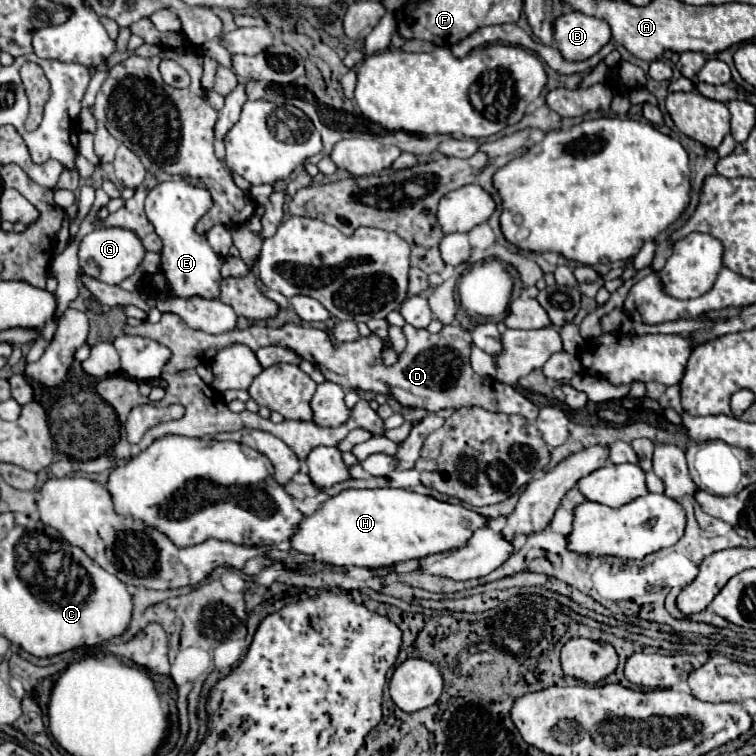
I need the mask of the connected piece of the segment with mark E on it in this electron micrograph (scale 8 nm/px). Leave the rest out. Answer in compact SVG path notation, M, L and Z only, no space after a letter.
M186 180L178 182L162 182L152 188L146 198L146 216L154 224L156 234L162 238L162 274L170 284L172 292L180 292L184 296L198 298L220 298L220 266L222 258L210 248L206 236L194 232L196 222L202 214L212 206L210 192L204 188L196 188Z

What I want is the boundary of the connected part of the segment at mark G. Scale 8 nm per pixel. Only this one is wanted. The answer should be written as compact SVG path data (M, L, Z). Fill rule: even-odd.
M112 226L112 228L94 228L90 234L86 234L80 242L80 268L88 276L106 282L106 284L120 284L128 276L136 272L140 262L144 260L144 246L142 240L128 228Z

